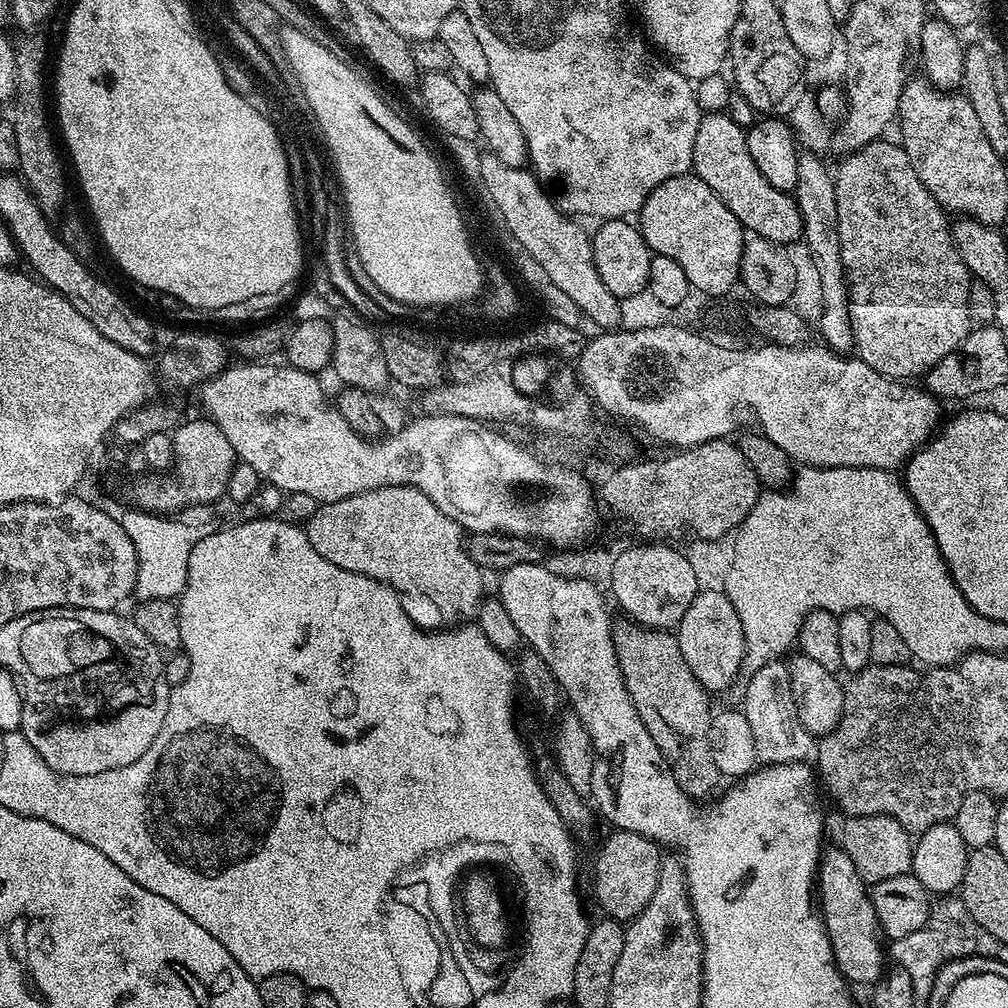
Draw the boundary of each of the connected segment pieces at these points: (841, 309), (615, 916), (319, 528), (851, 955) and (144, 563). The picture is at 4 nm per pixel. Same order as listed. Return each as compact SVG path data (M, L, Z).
M801 151L798 158L796 205L802 214L802 245L812 259L816 271L816 284L820 287L820 336L819 339L832 352L848 354L853 351L855 340L852 329L852 311L848 305L848 279L842 266L842 242L838 238L838 198L833 173L828 172L821 157L815 152Z
M612 830L604 842L600 853L596 856L596 900L605 917L621 922L631 922L654 898L654 886L658 886L660 877L661 849L650 838L642 834L634 834L630 830Z
M399 484L392 487L380 487L374 491L364 491L338 502L319 505L314 514L304 522L304 533L310 544L328 562L360 573L363 576L382 581L396 592L412 590L434 598L434 602L446 608L446 618L457 618L459 623L473 619L480 611L486 593L484 593L485 575L467 552L466 534L460 524L448 515L442 514L438 506L426 494L416 487Z
M843 847L831 848L823 853L818 869L818 904L830 938L832 962L845 981L871 986L886 970L886 940L880 931L878 914L874 914L869 885L858 874Z
M131 510L119 517L119 522L130 534L130 542L134 542L134 550L138 558L138 574L136 575L137 601L170 600L175 601L184 592L186 578L190 570L190 553L203 536L205 529L195 528L192 524L159 512Z

